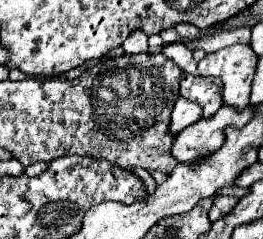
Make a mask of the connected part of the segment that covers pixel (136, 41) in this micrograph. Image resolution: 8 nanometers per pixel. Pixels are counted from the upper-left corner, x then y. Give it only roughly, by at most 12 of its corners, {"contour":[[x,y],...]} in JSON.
{"contour":[[136,30],[123,42],[127,54],[147,52],[148,36]]}

